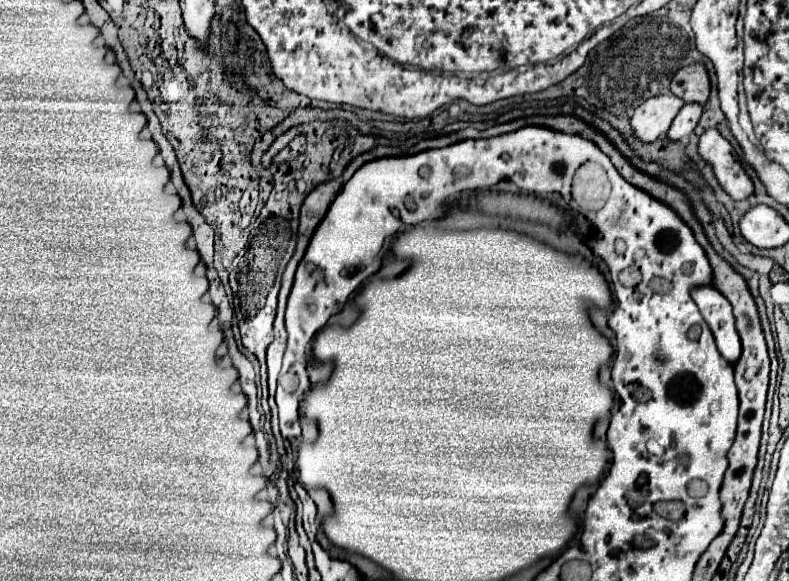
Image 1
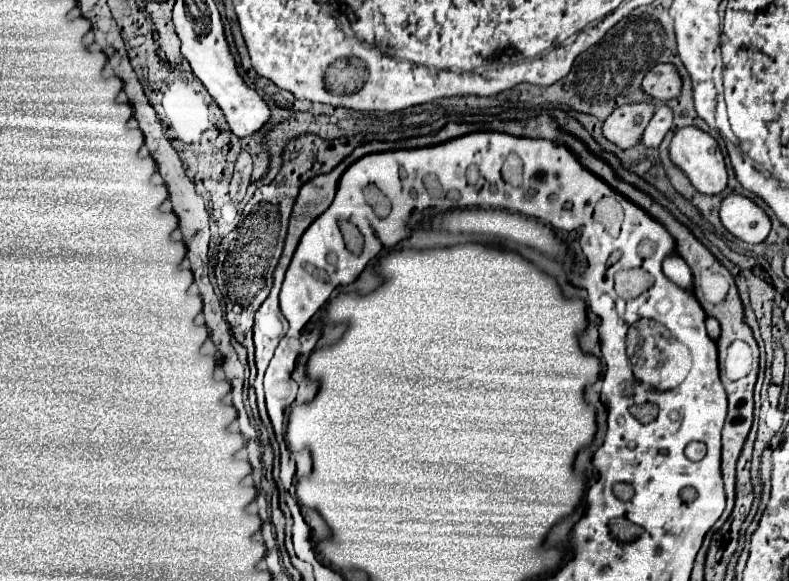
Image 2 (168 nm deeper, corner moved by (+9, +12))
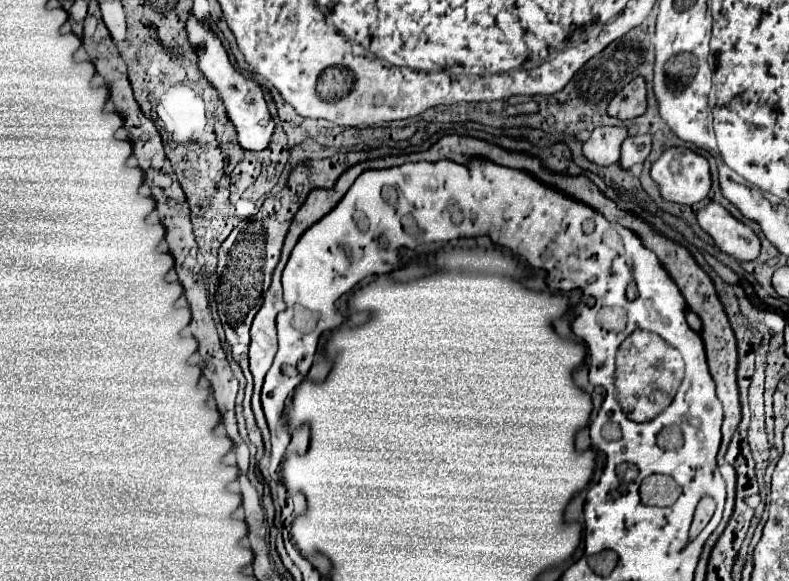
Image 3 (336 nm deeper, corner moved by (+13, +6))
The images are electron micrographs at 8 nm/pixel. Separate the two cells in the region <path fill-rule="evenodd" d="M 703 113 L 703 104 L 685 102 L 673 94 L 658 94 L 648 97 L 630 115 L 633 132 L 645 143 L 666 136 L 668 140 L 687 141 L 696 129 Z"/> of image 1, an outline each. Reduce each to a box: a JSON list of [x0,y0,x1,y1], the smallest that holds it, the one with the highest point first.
[[630,93,684,143],[666,102,703,141]]

